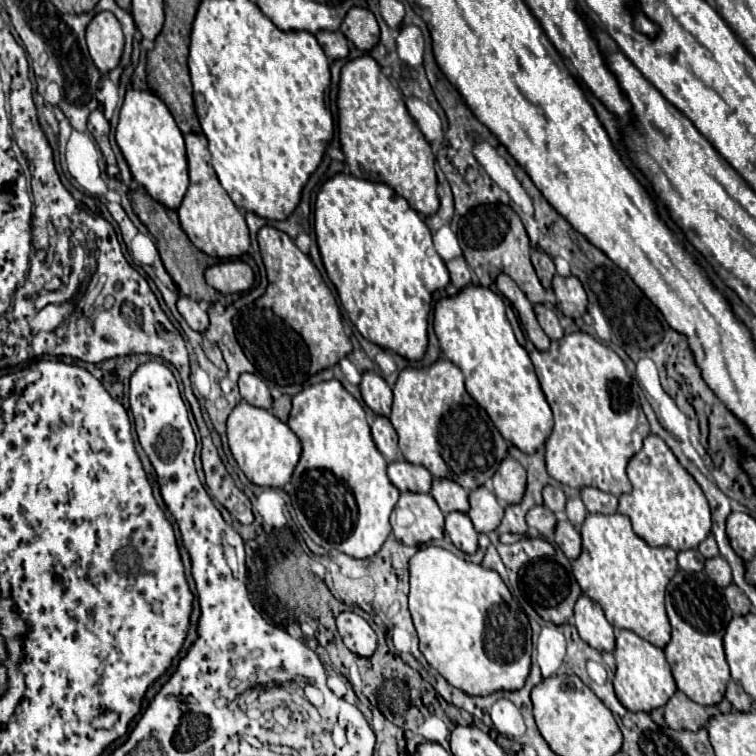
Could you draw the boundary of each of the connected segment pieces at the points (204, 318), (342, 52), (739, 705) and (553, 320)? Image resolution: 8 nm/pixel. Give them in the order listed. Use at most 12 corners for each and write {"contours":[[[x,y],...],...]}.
{"contours":[[[181,296],[181,316],[195,332],[209,328],[209,316],[195,300]],[[319,32],[317,42],[333,60],[347,58],[349,42],[341,32]],[[733,680],[725,698],[739,712],[751,710],[751,698]],[[535,304],[537,320],[551,340],[563,336],[555,312]]]}

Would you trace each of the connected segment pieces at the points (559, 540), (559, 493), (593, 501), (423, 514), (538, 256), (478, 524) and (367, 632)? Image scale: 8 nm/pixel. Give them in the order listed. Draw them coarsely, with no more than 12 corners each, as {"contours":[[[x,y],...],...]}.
{"contours":[[[559,522],[555,544],[569,560],[581,552],[581,534],[571,522]],[[545,486],[545,506],[563,512],[567,496],[561,488]],[[583,488],[581,500],[591,514],[615,514],[617,496]],[[405,492],[391,518],[405,546],[443,538],[443,512],[431,494]],[[537,248],[531,262],[543,288],[551,288],[555,264],[551,256]],[[481,486],[469,494],[469,518],[479,534],[499,528],[503,508]],[[355,612],[337,616],[343,644],[363,658],[373,656],[377,636]]]}

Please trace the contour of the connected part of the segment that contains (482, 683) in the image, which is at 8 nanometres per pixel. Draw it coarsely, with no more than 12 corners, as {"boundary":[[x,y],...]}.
{"boundary":[[409,562],[425,660],[469,696],[515,692],[531,626],[495,570]]}

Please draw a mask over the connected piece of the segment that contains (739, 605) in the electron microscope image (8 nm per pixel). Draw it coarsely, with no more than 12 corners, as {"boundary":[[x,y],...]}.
{"boundary":[[735,584],[725,588],[725,598],[735,616],[745,616],[751,602]]}

